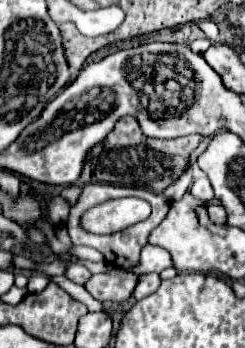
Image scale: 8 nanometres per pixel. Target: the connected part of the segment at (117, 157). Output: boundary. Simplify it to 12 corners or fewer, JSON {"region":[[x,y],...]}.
{"region":[[120,118],[80,182],[164,192],[202,136],[146,138]]}

